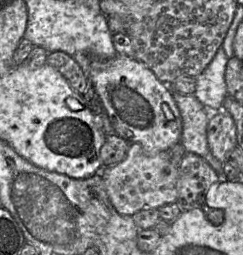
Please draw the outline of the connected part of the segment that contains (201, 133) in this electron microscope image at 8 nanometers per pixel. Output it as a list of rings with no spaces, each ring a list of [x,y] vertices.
[[[172,90],[174,101],[182,119],[180,142],[187,152],[195,153],[205,159],[218,174],[220,182],[227,181],[223,163],[211,153],[207,141],[209,110],[193,95],[184,95]]]

